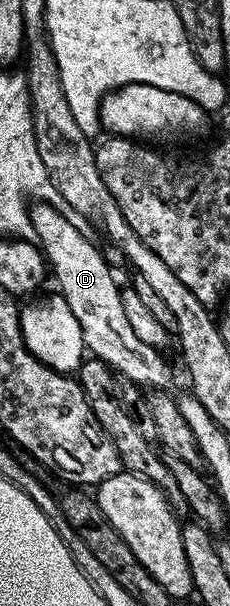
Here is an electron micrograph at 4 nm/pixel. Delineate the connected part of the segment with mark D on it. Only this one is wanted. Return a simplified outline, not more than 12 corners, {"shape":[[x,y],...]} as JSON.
{"shape":[[46,201],[31,229],[84,348],[143,389],[163,355],[125,317],[106,257]]}

